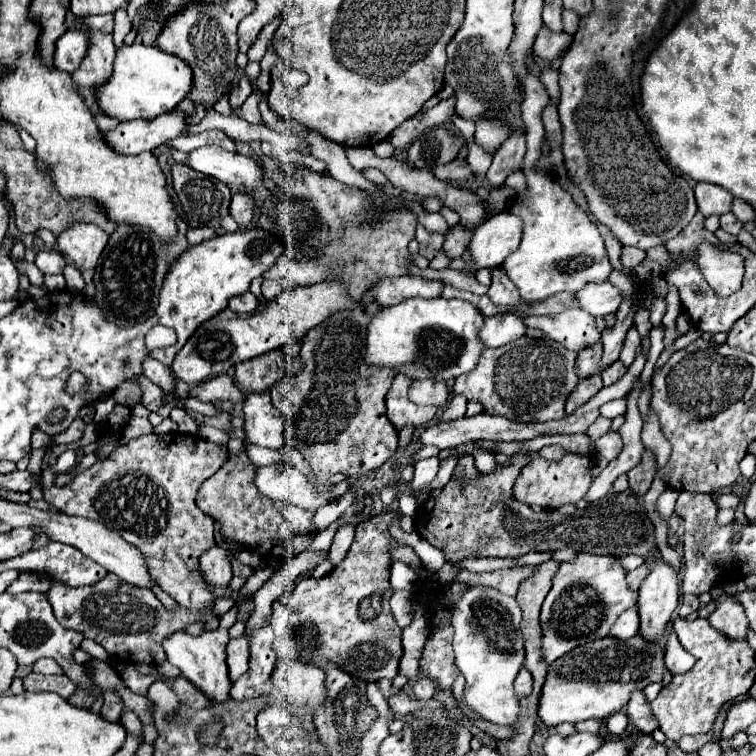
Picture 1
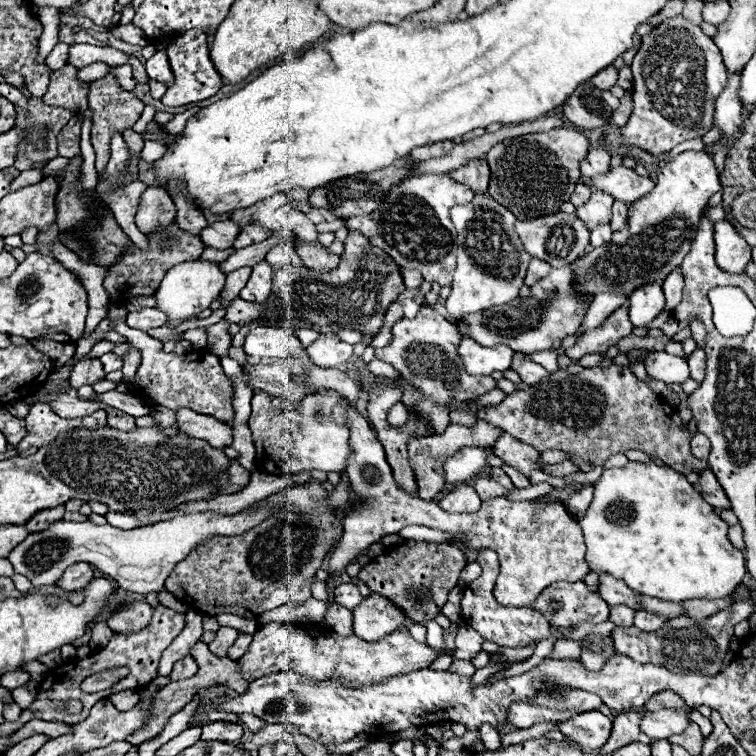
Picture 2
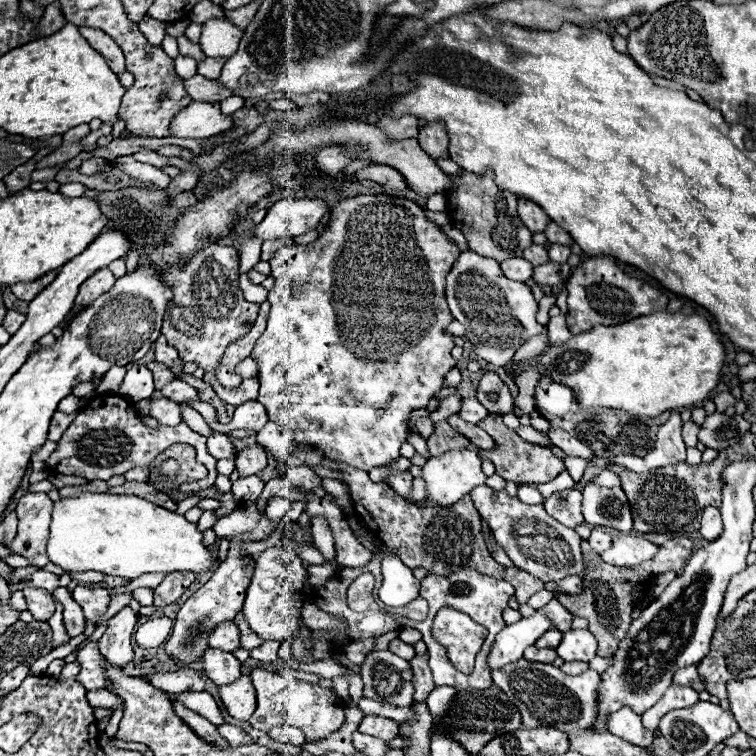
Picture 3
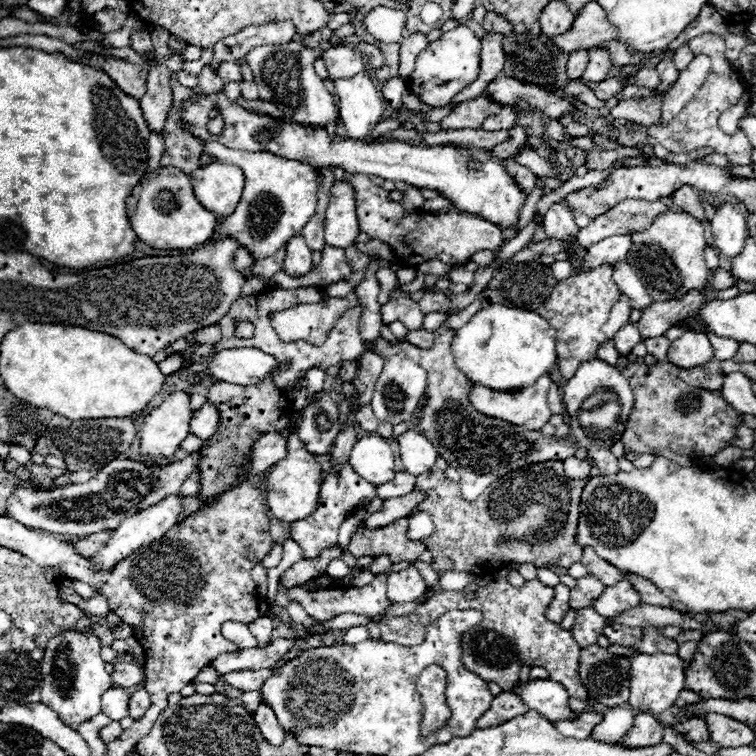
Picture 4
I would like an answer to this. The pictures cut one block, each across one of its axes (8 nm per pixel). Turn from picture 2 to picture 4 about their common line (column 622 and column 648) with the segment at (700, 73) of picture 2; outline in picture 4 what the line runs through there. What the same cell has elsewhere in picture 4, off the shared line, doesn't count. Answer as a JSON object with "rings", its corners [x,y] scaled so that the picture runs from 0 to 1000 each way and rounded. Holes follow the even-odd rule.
{"rings":[[[929,45],[929,48],[921,48],[921,50],[913,53],[913,66],[915,66],[918,74],[934,71],[939,77],[939,98],[934,103],[934,108],[929,111],[929,116],[915,130],[915,135],[910,135],[897,153],[892,153],[881,167],[878,164],[857,167],[857,188],[862,193],[865,190],[876,190],[884,201],[894,201],[894,204],[913,201],[918,196],[939,193],[950,204],[968,206],[968,217],[971,220],[989,220],[989,217],[995,217],[995,212],[992,212],[995,193],[987,185],[987,177],[981,172],[976,172],[976,177],[963,180],[963,177],[958,177],[950,169],[950,153],[960,143],[974,138],[976,130],[981,127],[981,103],[979,103],[979,98],[974,98],[974,103],[968,101],[968,87],[958,77],[958,53],[952,48],[944,48],[944,45]]]}

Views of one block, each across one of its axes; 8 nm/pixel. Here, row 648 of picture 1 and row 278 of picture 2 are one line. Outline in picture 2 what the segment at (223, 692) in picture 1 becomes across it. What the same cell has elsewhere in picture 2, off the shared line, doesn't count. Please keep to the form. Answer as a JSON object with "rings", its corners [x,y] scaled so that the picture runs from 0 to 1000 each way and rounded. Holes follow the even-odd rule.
{"rings":[[[254,344],[254,347],[241,347],[238,352],[230,352],[228,357],[222,357],[222,362],[217,365],[217,370],[204,392],[209,397],[209,407],[220,410],[225,434],[233,434],[246,421],[262,418],[270,407],[275,407],[288,394],[294,378],[296,378],[296,370],[299,370],[299,362],[294,362],[294,357],[288,357],[288,347]]]}

